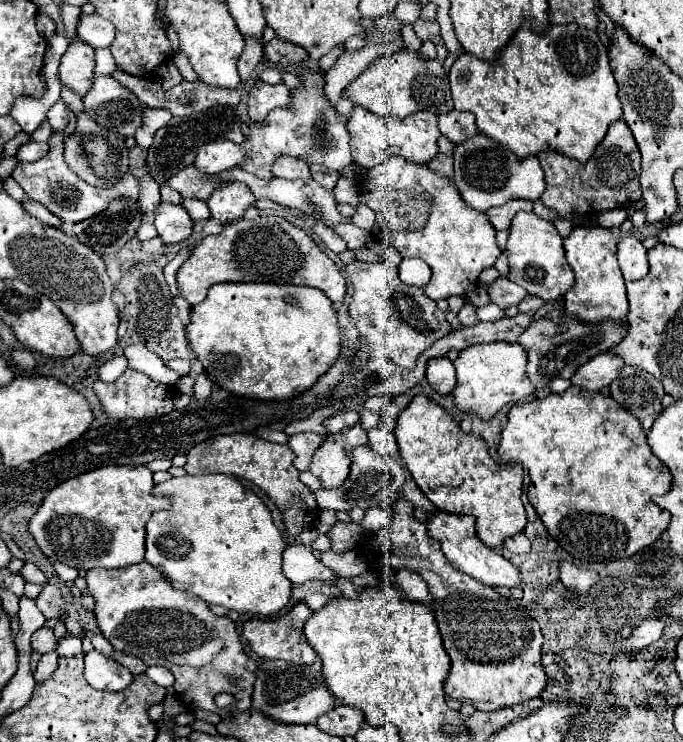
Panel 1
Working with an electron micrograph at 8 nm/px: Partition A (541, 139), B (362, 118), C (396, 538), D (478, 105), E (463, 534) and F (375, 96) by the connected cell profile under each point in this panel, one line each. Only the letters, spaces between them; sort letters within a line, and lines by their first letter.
A D
B
C
E
F

